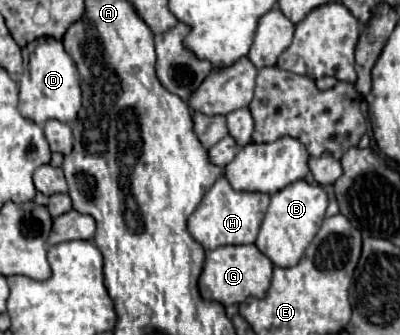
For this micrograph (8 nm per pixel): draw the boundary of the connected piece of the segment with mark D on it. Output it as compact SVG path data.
M53 37L39 39L35 49L29 53L29 61L19 81L21 115L35 121L37 125L43 125L49 119L71 123L77 117L79 109L81 109L81 87L73 59L65 53L61 41Z

